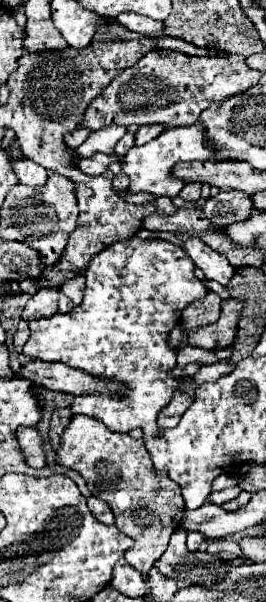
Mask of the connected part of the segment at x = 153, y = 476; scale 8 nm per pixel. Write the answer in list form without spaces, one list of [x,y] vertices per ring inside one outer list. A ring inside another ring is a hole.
[[[74,415],[60,437],[60,447],[56,449],[56,461],[64,467],[76,469],[86,479],[86,485],[92,491],[92,495],[98,499],[104,499],[110,505],[116,517],[116,527],[124,535],[134,539],[134,546],[124,555],[126,562],[134,569],[138,569],[140,573],[148,573],[152,569],[152,563],[164,553],[172,531],[180,527],[180,521],[184,515],[184,499],[182,499],[178,483],[174,483],[166,473],[154,471],[152,459],[144,447],[144,441],[132,439],[130,435],[124,435],[124,433],[110,431],[98,419],[92,419],[86,415]]]

